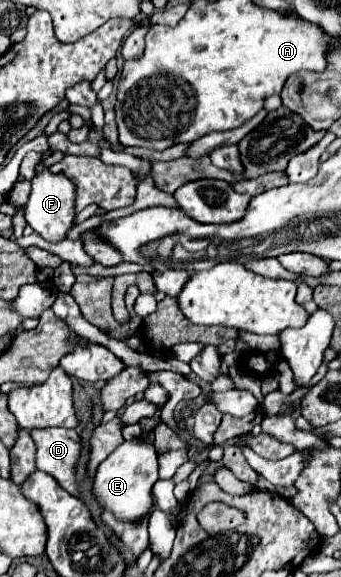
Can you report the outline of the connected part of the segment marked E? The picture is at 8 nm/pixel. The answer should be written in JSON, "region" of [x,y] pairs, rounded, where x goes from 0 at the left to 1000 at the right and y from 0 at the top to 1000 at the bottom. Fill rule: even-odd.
{"region":[[[425,763],[361,766],[337,783],[320,787],[284,811],[273,853],[308,884],[326,884],[349,901],[408,898],[443,884],[443,846],[460,835],[460,783],[455,773]]]}

